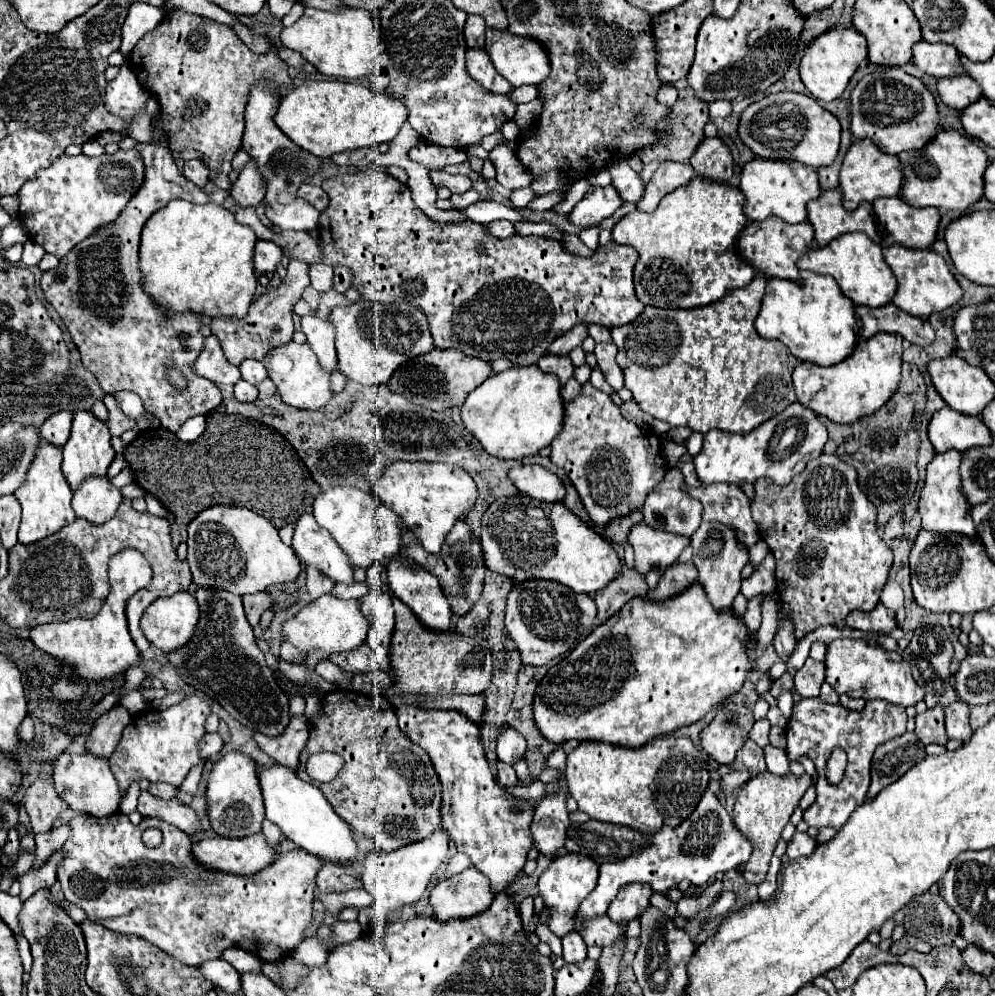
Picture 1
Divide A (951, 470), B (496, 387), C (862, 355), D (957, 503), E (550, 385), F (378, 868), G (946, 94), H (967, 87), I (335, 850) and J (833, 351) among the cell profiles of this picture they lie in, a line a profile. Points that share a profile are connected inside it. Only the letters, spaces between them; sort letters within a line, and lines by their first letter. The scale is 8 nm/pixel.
A D
B E
C
F
G H
I
J

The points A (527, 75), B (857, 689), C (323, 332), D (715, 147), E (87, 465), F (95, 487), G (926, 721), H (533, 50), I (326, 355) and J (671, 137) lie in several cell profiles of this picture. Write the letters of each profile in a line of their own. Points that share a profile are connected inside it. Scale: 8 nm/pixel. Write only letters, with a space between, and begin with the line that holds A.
A H
B
C I
D
E
F
G
J

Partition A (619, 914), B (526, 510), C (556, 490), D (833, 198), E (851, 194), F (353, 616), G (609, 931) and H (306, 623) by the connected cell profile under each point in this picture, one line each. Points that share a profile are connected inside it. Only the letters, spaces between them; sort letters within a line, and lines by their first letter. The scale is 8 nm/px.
A
B
C
D
E
F H
G

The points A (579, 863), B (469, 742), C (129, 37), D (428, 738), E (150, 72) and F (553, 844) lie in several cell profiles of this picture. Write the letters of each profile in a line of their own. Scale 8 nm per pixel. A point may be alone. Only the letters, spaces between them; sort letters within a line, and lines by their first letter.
A
B D
C
E
F

